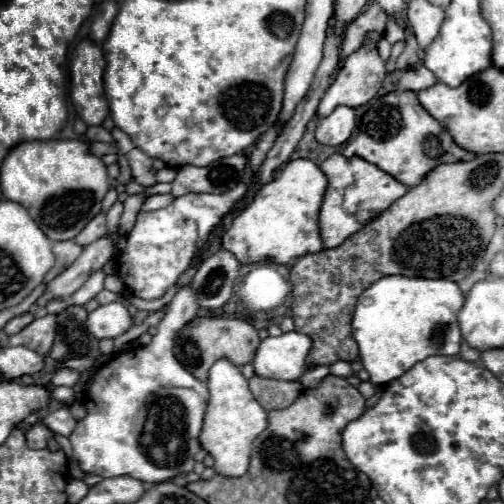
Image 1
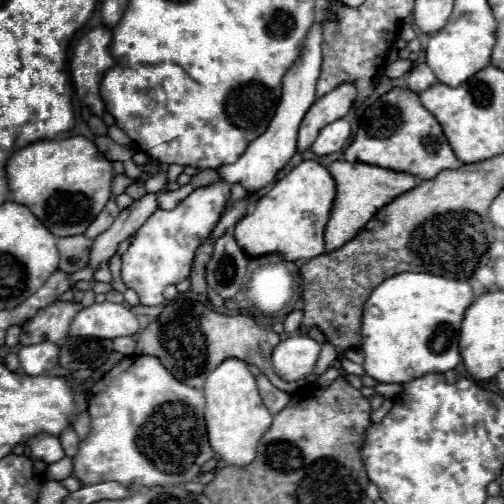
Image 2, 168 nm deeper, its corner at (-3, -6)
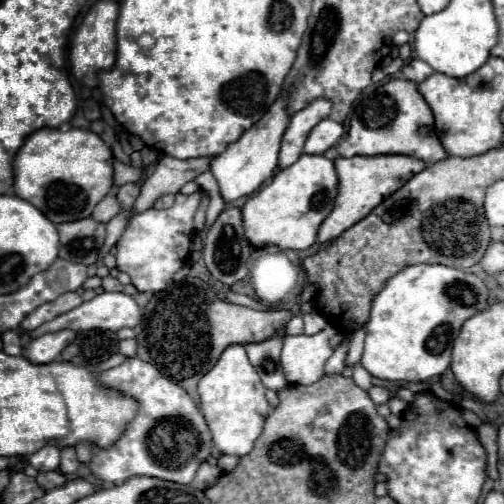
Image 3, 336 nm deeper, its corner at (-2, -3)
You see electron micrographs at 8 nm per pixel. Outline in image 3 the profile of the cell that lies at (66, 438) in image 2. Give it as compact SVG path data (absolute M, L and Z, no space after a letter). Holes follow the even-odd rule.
M63 447L61 449L61 467L59 467L61 473L71 475L77 471L77 467L79 467L79 461L75 457L75 447Z

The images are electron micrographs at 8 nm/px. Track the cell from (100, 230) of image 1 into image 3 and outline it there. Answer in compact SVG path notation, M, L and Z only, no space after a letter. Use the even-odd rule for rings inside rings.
M113 187L109 193L107 193L107 197L95 207L95 211L93 211L93 219L95 221L99 221L99 223L109 223L117 213L119 213L119 203L117 203L117 187Z

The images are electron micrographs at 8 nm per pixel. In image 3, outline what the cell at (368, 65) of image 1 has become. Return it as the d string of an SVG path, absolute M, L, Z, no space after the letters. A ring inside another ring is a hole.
M315 99L313 103L309 103L305 109L297 111L291 121L289 127L285 131L285 137L281 141L281 153L279 153L279 167L289 167L293 165L301 153L303 153L303 145L307 141L307 135L311 133L311 129L325 117L329 117L333 103L329 99Z

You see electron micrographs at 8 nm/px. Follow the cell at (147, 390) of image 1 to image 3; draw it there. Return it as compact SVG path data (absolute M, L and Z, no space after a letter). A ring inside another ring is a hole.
M137 357L125 359L119 367L99 373L97 383L105 389L133 397L139 403L139 409L133 421L127 423L125 431L111 447L97 447L91 443L93 457L87 463L91 473L109 485L121 485L121 481L135 475L149 475L175 483L191 483L197 467L211 455L213 441L205 417L201 415L197 403L187 395L187 391L163 377L153 363L141 361Z

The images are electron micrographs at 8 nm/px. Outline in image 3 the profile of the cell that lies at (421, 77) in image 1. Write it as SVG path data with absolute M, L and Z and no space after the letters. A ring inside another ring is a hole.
M413 57L409 63L405 63L405 65L403 65L401 73L403 73L403 77L405 77L405 79L415 81L415 83L421 83L421 81L425 81L429 75L433 75L435 71L433 71L425 61L421 61L421 59Z

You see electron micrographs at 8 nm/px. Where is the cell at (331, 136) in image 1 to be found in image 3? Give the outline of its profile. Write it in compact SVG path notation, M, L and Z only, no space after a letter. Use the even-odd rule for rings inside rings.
M323 119L313 127L305 141L305 153L325 153L339 143L343 135L343 125L333 119Z

